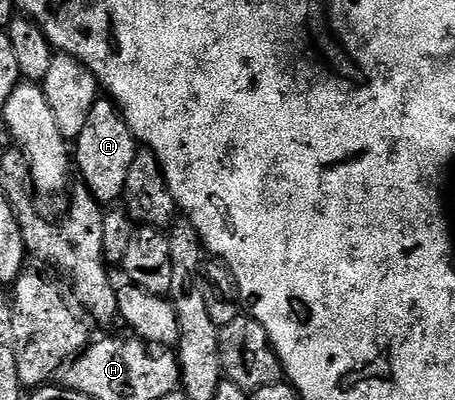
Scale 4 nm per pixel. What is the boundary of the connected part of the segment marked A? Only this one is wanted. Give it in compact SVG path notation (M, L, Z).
M98 99L87 115L87 124L75 138L75 169L81 172L84 188L90 195L109 207L120 202L127 187L127 170L131 168L131 159L135 159L139 142L127 127L125 116L109 99Z

